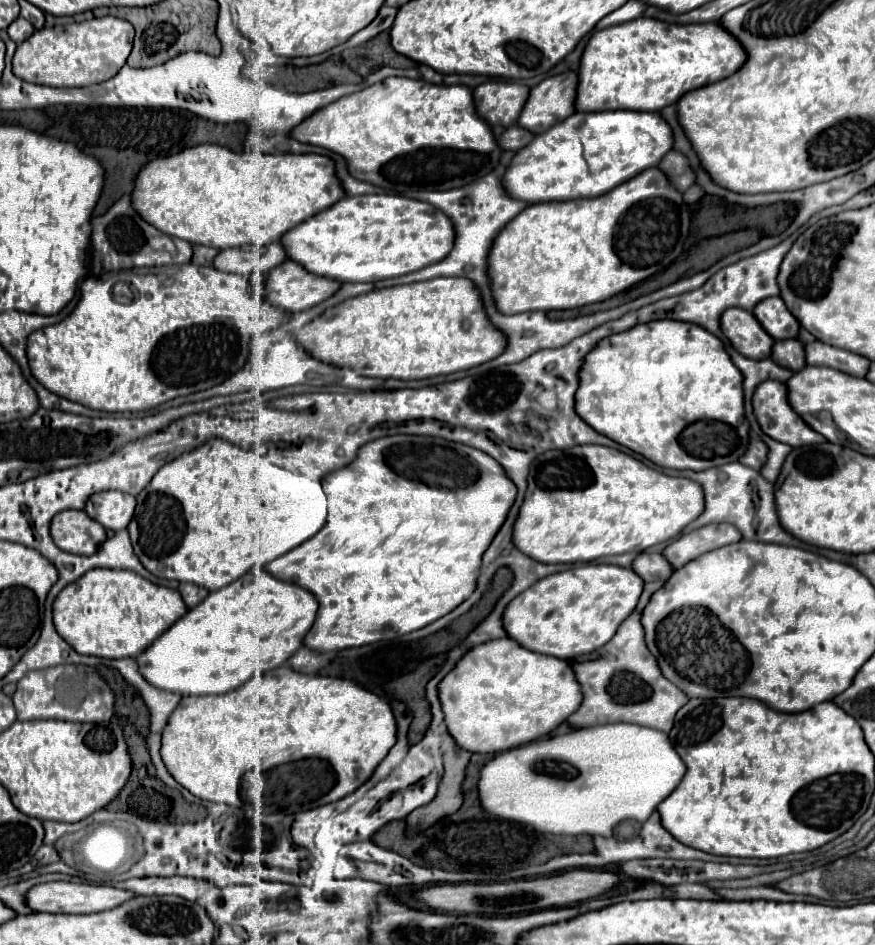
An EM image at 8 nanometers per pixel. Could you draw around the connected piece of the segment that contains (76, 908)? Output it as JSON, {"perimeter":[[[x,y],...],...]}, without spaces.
{"perimeter":[[[55,881],[55,883],[41,883],[33,885],[25,893],[25,903],[35,911],[35,913],[97,913],[97,911],[107,911],[123,901],[135,897],[135,893],[115,889],[115,887],[97,887],[97,885],[87,885],[87,883],[67,883],[67,881]]]}

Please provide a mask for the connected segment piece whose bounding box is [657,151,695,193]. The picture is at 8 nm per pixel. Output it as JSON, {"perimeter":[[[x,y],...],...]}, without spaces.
{"perimeter":[[[669,151],[669,153],[659,161],[657,167],[667,175],[669,183],[671,183],[677,191],[681,191],[681,193],[685,193],[685,191],[695,183],[695,175],[693,175],[693,171],[691,171],[691,167],[689,167],[689,161],[687,161],[681,153],[677,153],[677,151]]]}

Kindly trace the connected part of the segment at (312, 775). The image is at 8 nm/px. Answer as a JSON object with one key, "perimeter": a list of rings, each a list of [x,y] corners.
{"perimeter":[[[287,665],[277,667],[275,671],[267,671],[267,675],[255,675],[251,677],[243,687],[237,687],[235,691],[223,693],[223,695],[201,695],[201,697],[183,697],[179,707],[171,713],[171,719],[167,721],[167,727],[161,735],[161,759],[167,767],[167,771],[173,775],[173,779],[183,785],[187,791],[191,791],[195,797],[213,801],[213,803],[225,803],[231,807],[247,807],[249,803],[257,807],[263,813],[299,813],[307,809],[315,809],[333,801],[343,799],[345,795],[353,793],[357,787],[361,787],[375,771],[375,767],[383,761],[383,757],[389,753],[389,749],[395,745],[395,717],[381,697],[375,693],[359,687],[355,681],[349,679],[337,679],[337,677],[321,677],[321,675],[303,675]]]}

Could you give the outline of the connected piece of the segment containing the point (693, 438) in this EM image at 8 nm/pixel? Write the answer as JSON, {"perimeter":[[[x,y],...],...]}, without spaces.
{"perimeter":[[[649,321],[601,339],[579,369],[575,411],[587,425],[615,443],[643,455],[663,469],[703,471],[737,461],[749,443],[743,411],[743,375],[729,359],[723,341],[699,325],[683,321]]]}

